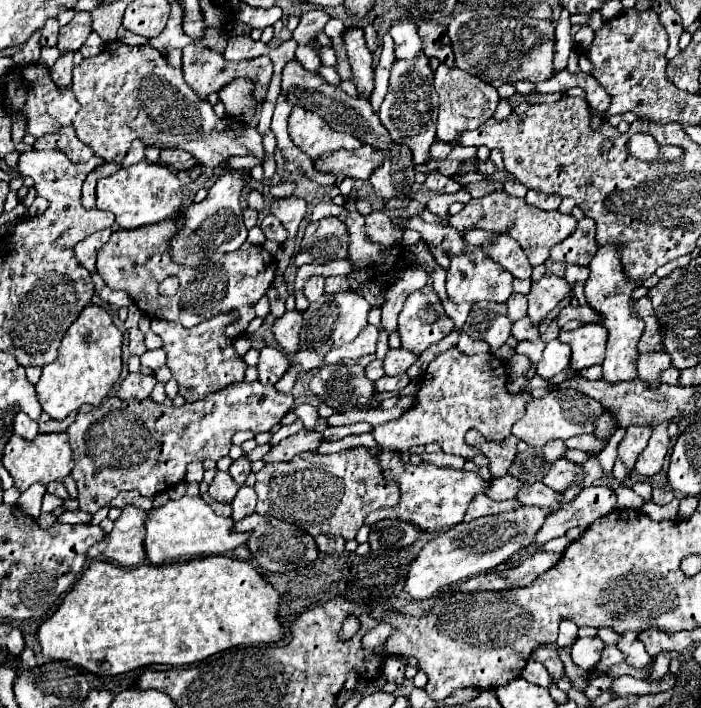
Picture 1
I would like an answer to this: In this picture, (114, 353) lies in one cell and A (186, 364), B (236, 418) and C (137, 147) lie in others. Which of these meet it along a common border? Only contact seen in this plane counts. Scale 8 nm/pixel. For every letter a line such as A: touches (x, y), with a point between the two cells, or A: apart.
A: apart
B: touches (93, 404)
C: apart

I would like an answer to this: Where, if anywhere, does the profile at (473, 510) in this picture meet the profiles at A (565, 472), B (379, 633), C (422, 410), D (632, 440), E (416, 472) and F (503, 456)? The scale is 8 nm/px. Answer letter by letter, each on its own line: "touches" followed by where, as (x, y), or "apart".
A: apart
B: apart
C: apart
D: apart
E: touches (469, 503)
F: apart

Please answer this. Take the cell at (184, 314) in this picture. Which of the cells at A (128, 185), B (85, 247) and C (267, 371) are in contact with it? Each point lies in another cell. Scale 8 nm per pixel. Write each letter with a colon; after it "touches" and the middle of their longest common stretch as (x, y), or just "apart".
A: touches (150, 225)
B: touches (99, 249)
C: apart

